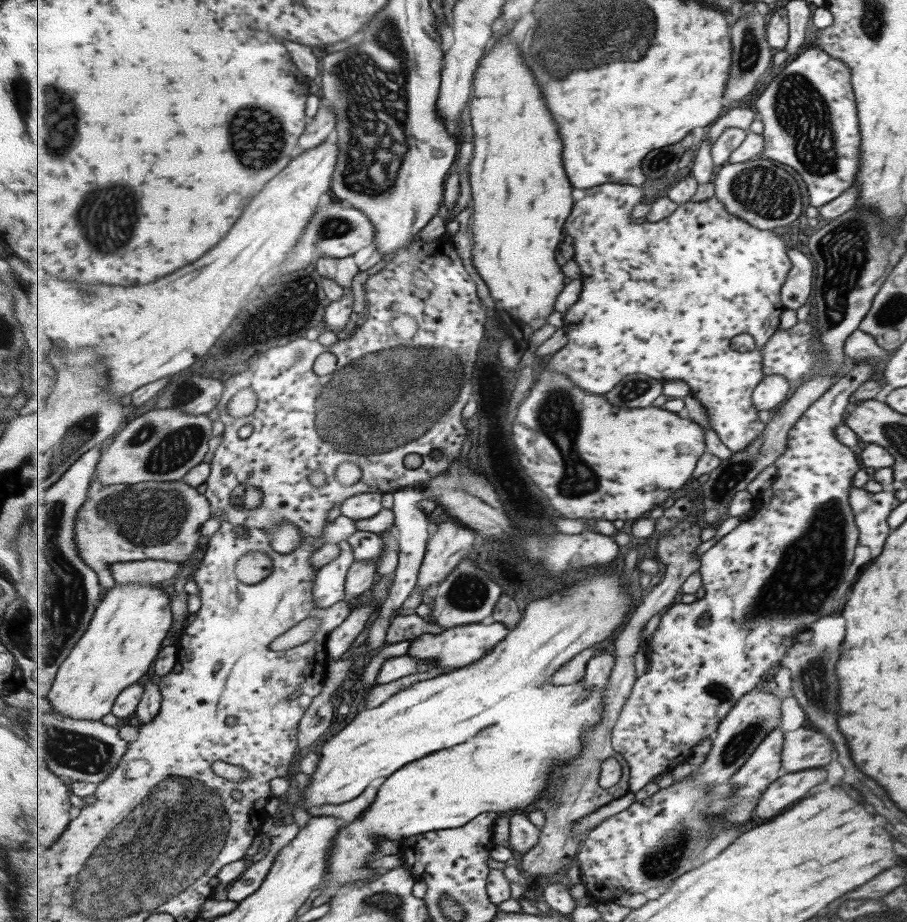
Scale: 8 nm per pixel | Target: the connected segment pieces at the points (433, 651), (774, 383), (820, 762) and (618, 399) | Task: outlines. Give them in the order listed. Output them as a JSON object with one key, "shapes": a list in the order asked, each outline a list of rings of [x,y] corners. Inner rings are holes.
{"shapes":[[[[486,621],[468,625],[459,625],[444,630],[441,634],[423,633],[413,641],[408,654],[419,661],[435,661],[439,668],[463,668],[471,663],[478,663],[493,651],[502,640],[506,639],[510,628],[497,621]]],[[[769,375],[755,389],[754,403],[759,410],[773,410],[793,394],[793,384],[781,375]]],[[[799,727],[785,735],[782,758],[784,774],[825,766],[831,762],[831,742],[823,734]]],[[[635,373],[626,376],[621,383],[604,394],[613,406],[621,408],[647,408],[663,396],[664,382],[646,374]]]]}

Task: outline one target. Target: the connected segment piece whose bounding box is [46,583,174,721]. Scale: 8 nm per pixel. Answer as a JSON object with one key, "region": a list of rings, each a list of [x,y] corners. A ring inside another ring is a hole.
{"region":[[[116,584],[113,589],[106,590],[86,635],[79,640],[74,651],[58,670],[53,686],[46,696],[53,710],[75,720],[99,721],[103,716],[111,714],[118,696],[127,687],[139,682],[151,670],[151,666],[154,666],[159,652],[162,652],[173,632],[171,631],[173,621],[174,612],[171,610],[171,599],[156,585]]]}

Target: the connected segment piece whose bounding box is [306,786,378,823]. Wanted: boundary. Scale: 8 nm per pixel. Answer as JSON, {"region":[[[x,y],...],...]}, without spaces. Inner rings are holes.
{"region":[[[367,786],[363,794],[359,794],[357,798],[343,802],[343,804],[321,804],[321,806],[311,806],[306,811],[310,816],[335,816],[343,821],[351,823],[358,819],[364,810],[373,803],[377,796],[378,790]]]}

